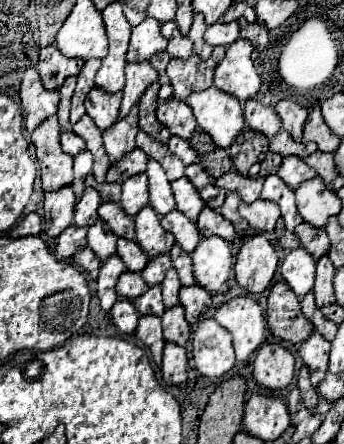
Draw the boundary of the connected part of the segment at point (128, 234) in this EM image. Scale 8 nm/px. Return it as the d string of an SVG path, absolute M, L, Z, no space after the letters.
M103 202L99 206L99 218L111 228L115 236L127 240L135 238L135 220L129 218L117 202Z

